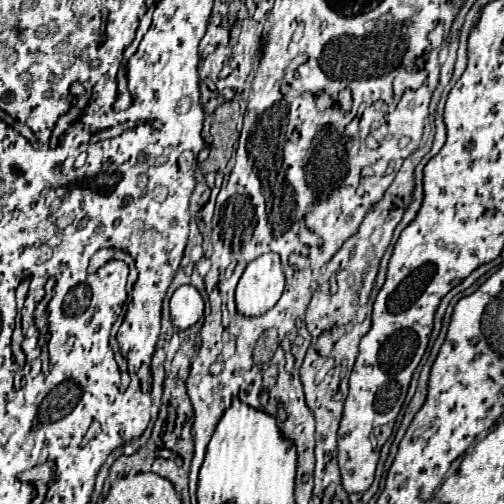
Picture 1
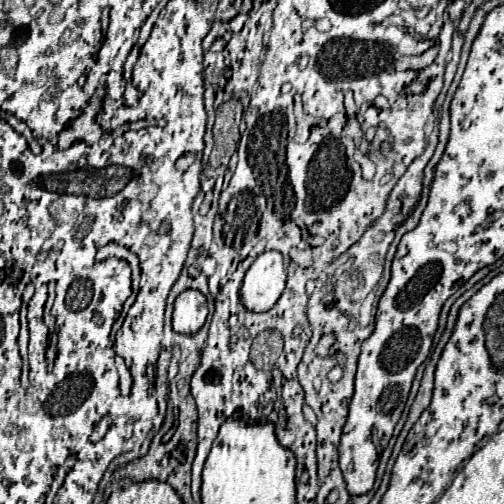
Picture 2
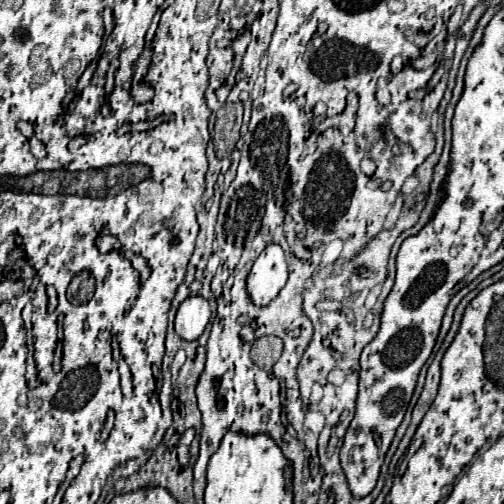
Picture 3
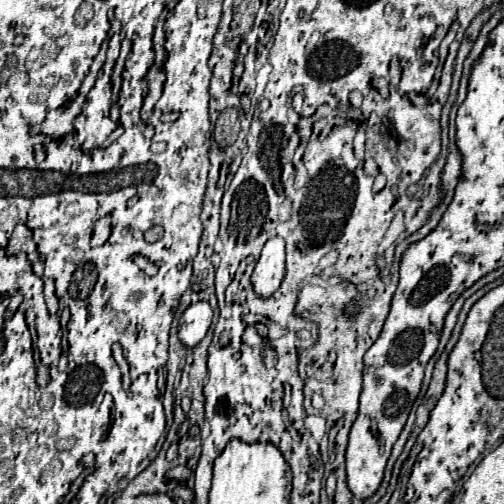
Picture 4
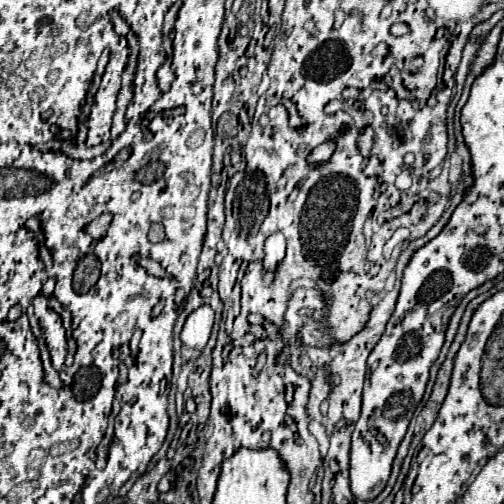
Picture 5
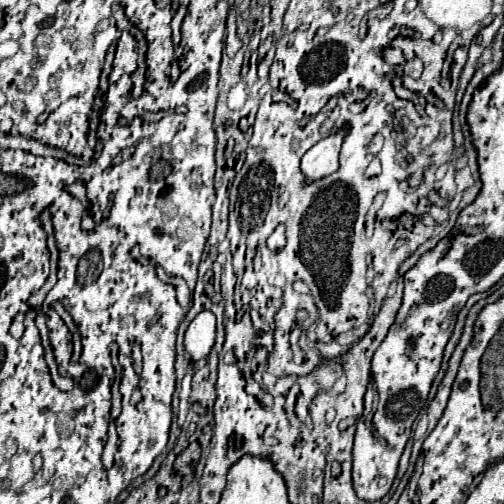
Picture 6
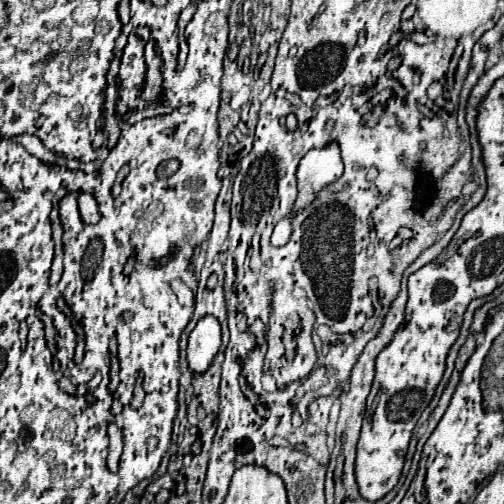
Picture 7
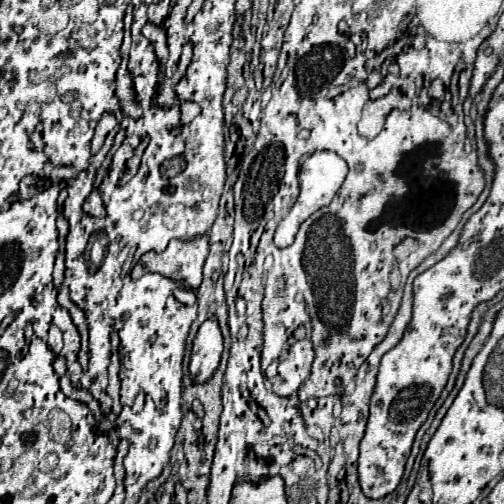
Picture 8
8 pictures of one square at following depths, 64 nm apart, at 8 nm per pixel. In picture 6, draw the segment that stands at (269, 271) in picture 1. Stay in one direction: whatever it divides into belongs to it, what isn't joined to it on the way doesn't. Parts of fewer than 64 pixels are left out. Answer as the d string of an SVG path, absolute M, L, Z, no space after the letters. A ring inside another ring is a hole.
M280 224L280 226L276 226L276 230L270 234L270 238L268 238L268 248L282 248L284 244L286 244L286 228L284 228L284 224Z

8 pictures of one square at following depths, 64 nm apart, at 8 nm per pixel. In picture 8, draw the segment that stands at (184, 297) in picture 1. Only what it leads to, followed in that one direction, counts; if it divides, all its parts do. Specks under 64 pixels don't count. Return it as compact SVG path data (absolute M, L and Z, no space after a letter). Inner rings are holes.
M206 320L192 346L192 358L190 358L190 376L194 384L208 382L222 358L222 334L216 324L216 320Z

